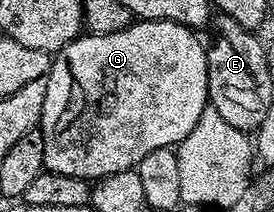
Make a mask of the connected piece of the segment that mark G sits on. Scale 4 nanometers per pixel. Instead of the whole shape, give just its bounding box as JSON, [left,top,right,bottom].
[39,20,209,183]

